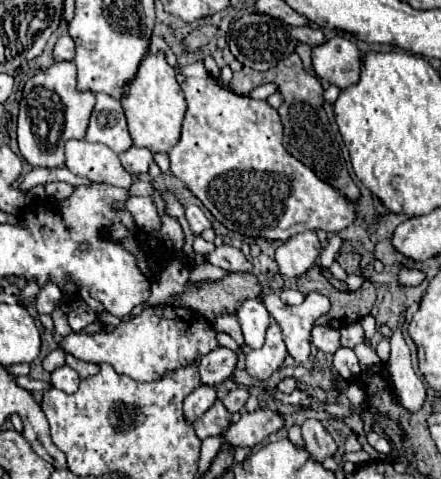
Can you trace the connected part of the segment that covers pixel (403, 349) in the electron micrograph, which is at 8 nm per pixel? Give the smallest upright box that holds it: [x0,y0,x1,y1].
[387,312,425,412]

